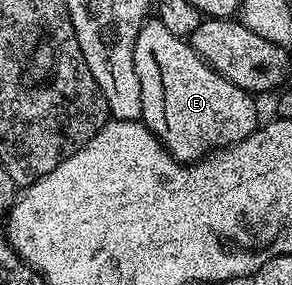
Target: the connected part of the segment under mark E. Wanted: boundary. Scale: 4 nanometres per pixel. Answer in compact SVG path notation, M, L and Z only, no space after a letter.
M152 16L134 40L134 68L142 84L142 121L172 157L191 164L255 132L257 99L230 84L194 52L185 39L174 36Z

